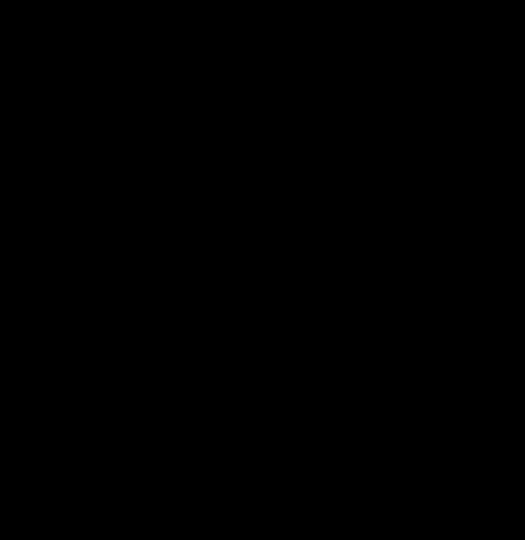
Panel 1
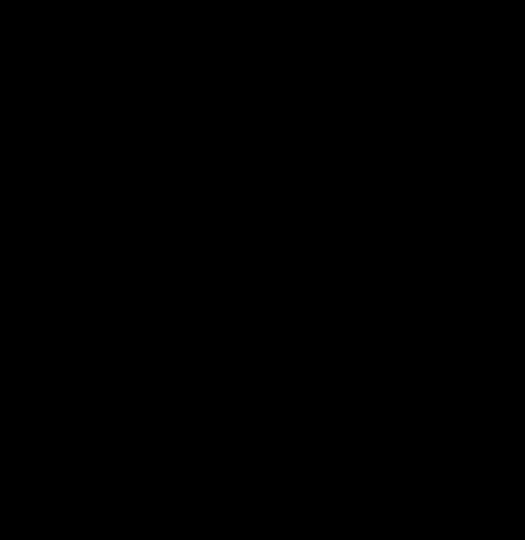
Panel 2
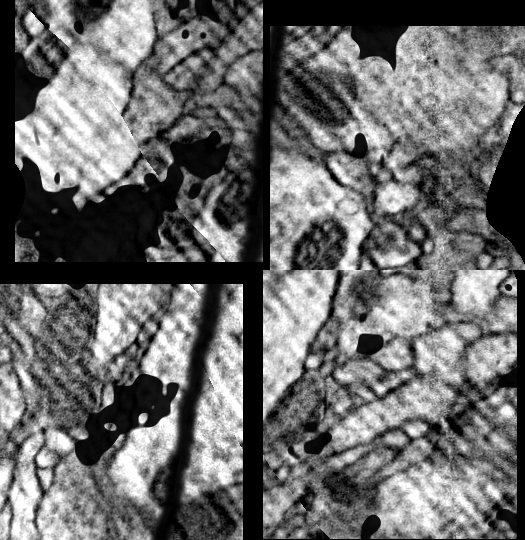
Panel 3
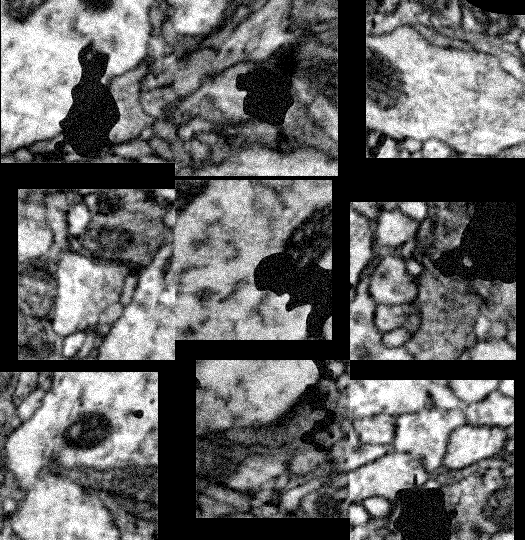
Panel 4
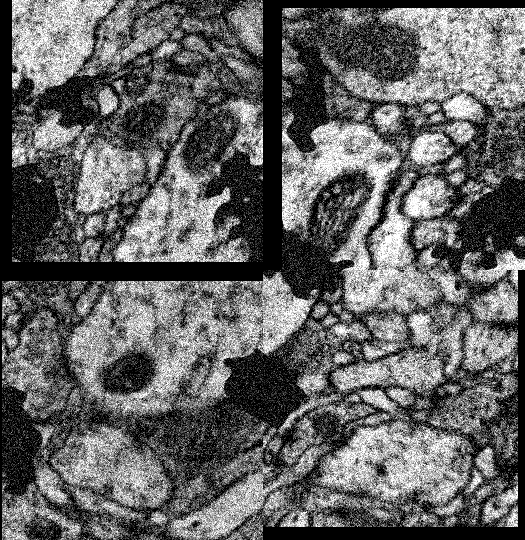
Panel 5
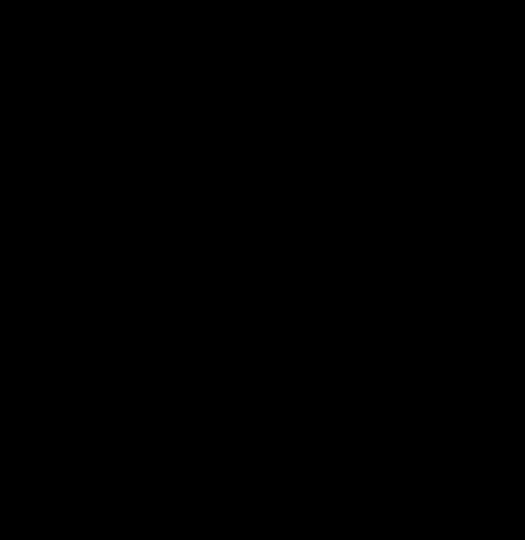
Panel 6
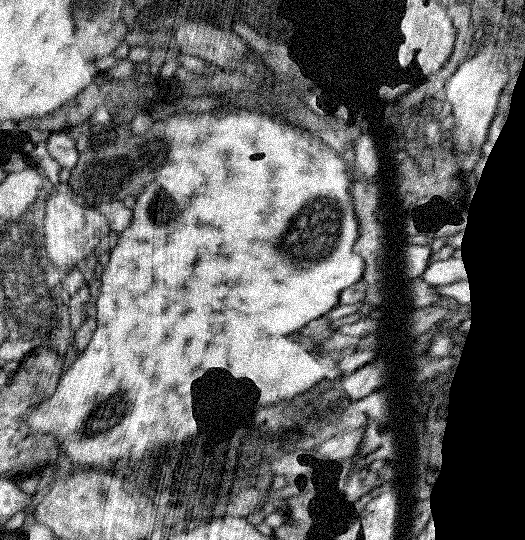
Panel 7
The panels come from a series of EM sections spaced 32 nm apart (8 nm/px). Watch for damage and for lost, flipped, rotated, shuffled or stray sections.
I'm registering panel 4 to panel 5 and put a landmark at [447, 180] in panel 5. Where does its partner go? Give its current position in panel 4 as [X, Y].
[407, 264]

